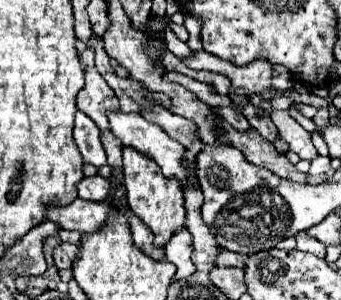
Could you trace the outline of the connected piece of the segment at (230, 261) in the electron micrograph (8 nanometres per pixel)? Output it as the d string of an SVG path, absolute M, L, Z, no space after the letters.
M220 249L220 251L218 251L218 261L216 261L216 265L244 267L246 259L248 259L246 255L240 255L240 253L228 253L228 249Z

